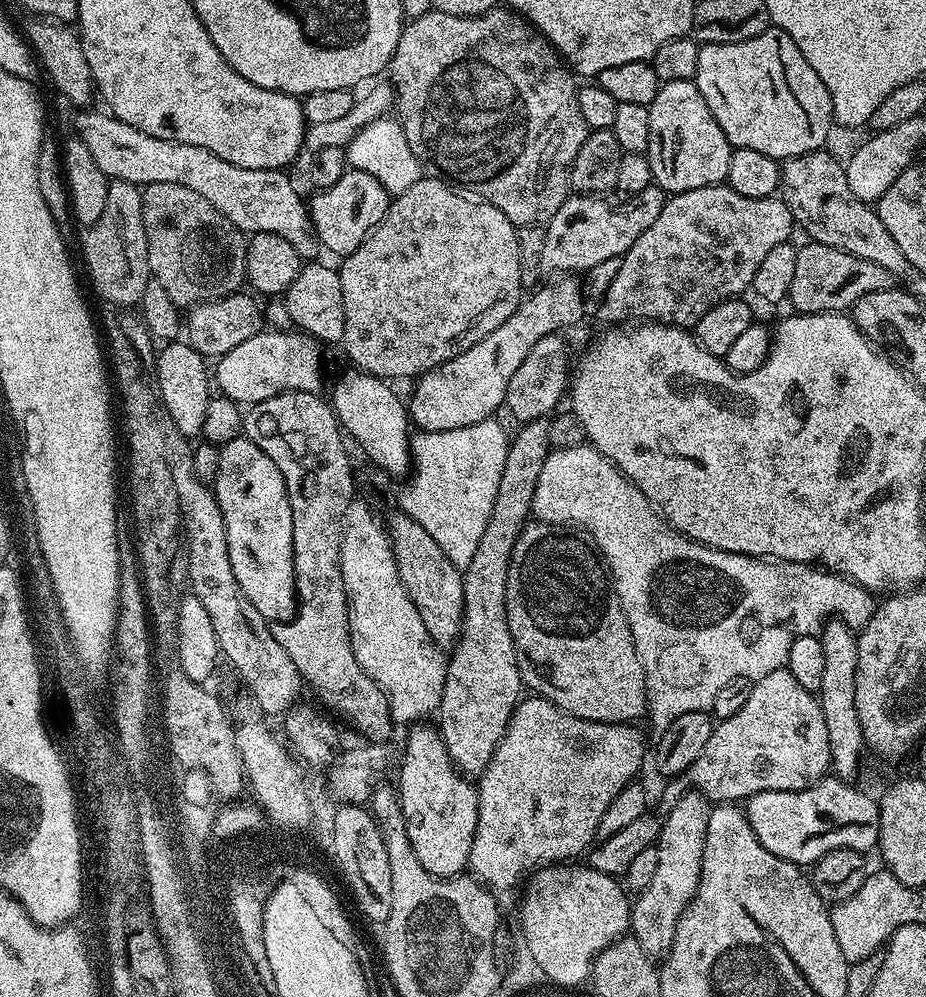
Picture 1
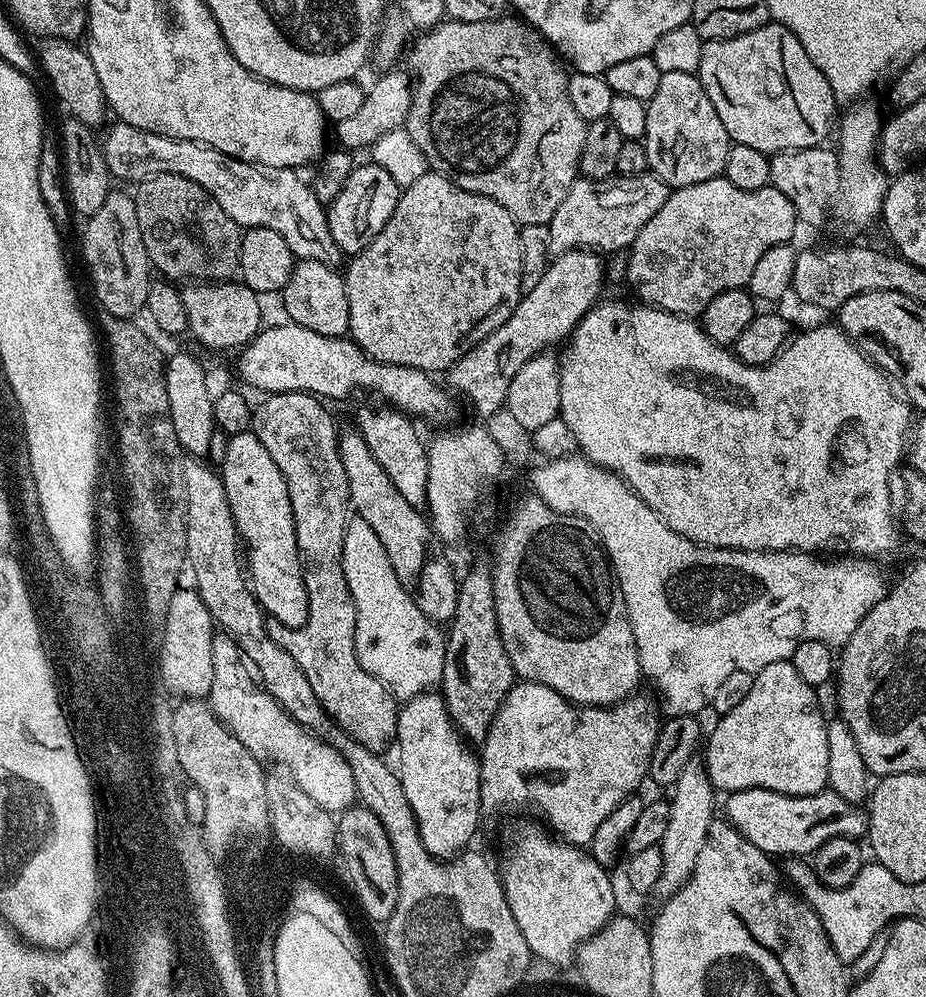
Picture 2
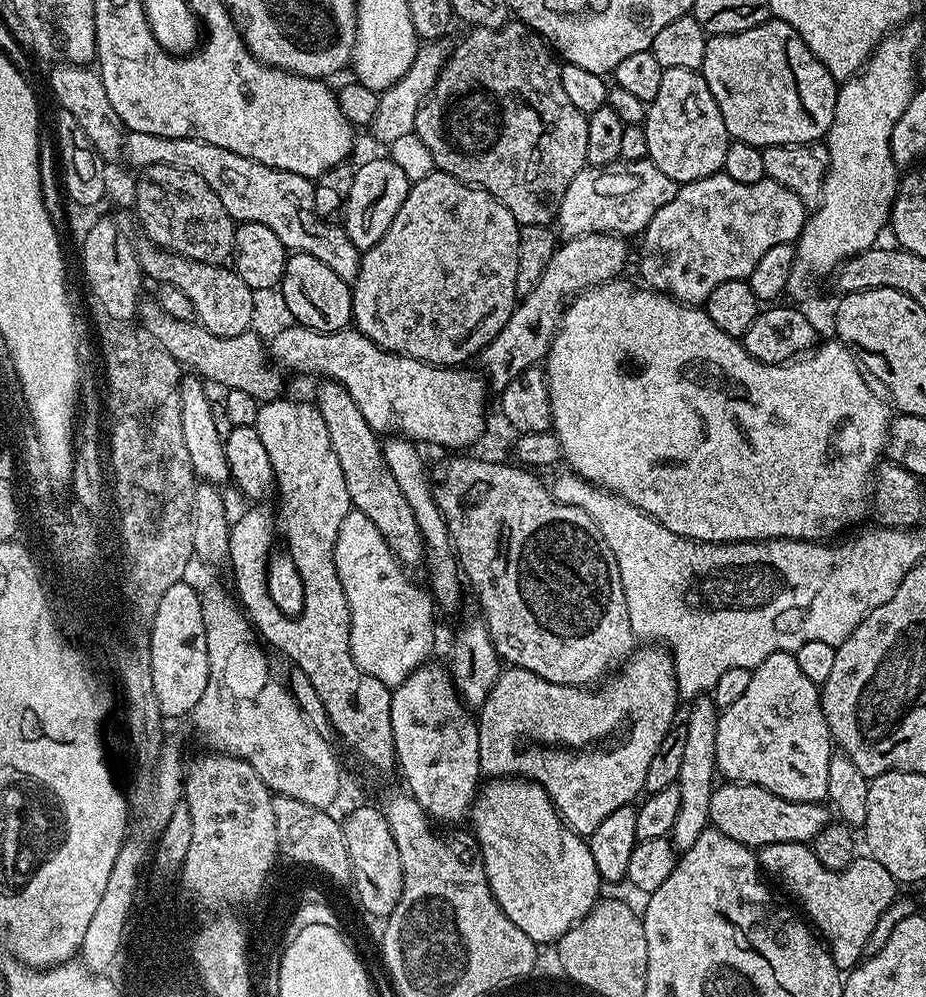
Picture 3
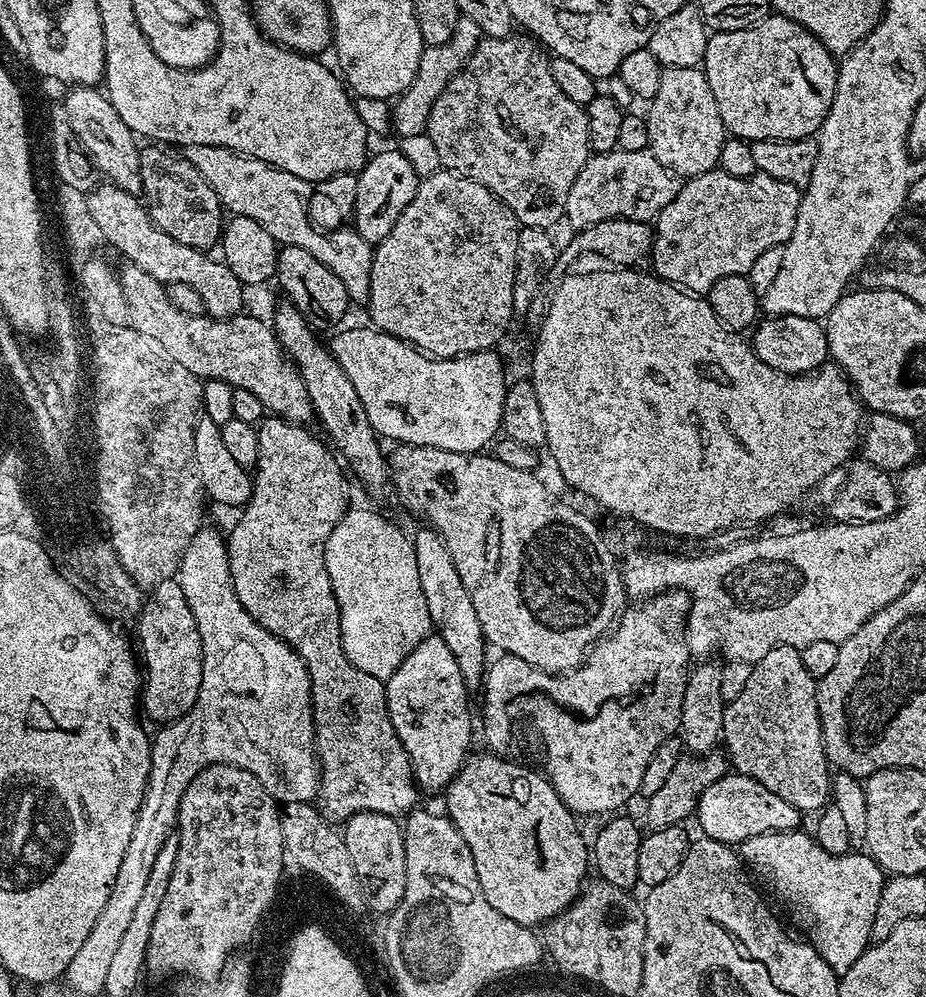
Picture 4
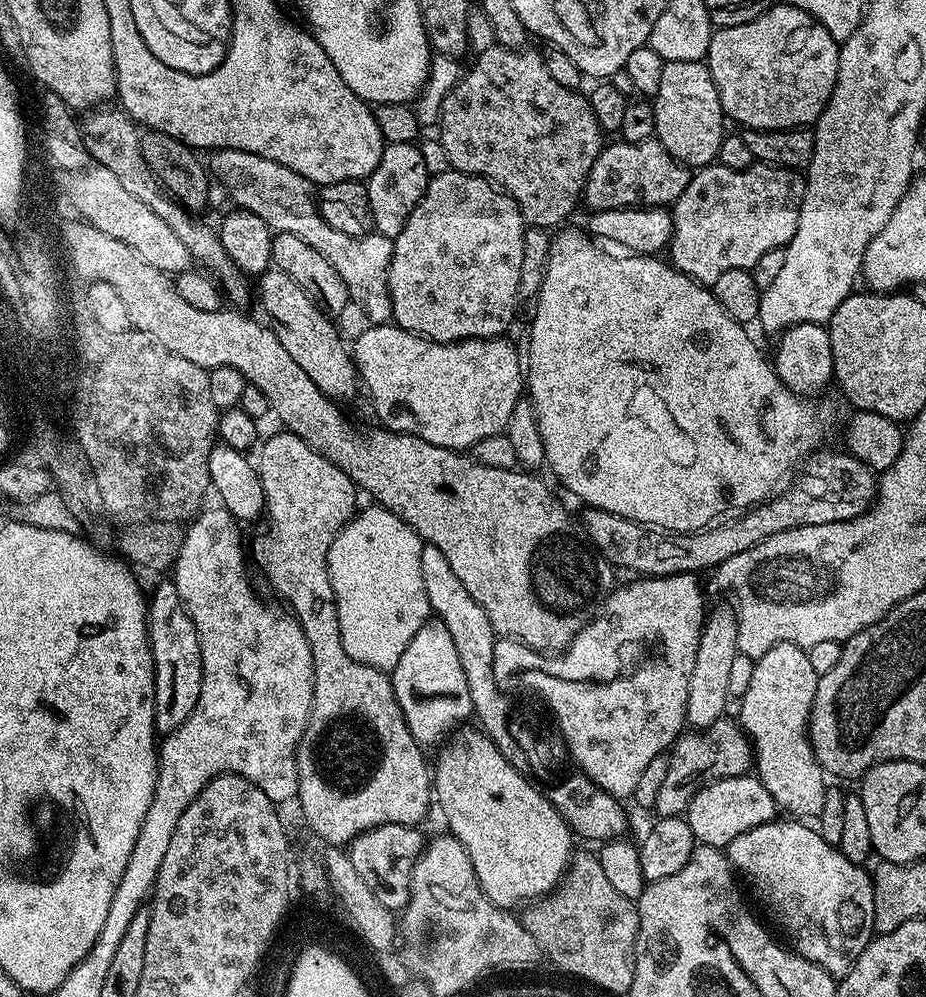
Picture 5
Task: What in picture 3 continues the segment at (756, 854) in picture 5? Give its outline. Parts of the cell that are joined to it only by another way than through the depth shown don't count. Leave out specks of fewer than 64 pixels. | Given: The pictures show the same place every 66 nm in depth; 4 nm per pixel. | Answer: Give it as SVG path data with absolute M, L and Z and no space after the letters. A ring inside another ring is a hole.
M774 842L759 849L758 859L765 877L773 881L776 879L786 891L793 892L800 899L805 912L803 915L822 937L837 968L855 968L862 959L870 930L874 930L878 918L898 896L898 882L886 870L886 866L870 855L860 854L850 862L850 866L834 872L818 862L808 844L798 842Z

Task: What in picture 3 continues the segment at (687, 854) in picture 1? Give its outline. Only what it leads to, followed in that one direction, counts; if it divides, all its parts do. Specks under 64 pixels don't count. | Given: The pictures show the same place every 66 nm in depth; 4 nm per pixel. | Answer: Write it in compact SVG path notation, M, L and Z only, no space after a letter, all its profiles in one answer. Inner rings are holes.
M705 694L691 701L688 712L688 721L683 721L682 727L686 730L686 747L682 753L682 770L678 787L680 790L680 805L678 818L674 822L670 839L677 849L683 850L694 846L698 834L703 828L709 827L710 798L714 781L717 779L716 755L714 754L714 738L716 737L716 717L718 709L711 695Z

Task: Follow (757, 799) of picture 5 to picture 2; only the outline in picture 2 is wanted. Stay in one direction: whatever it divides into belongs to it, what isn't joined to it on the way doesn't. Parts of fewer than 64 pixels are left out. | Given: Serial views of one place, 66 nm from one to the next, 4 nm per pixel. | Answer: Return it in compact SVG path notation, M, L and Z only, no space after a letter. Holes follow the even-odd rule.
M747 788L727 793L725 800L722 812L728 823L773 858L808 858L830 838L860 838L868 831L867 811L830 790L813 796L787 796L765 788Z

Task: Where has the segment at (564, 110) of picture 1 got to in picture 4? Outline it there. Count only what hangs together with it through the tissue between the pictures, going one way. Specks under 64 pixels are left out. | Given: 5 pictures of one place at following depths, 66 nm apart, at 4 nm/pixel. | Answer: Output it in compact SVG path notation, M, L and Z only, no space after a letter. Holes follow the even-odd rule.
M513 34L502 38L489 36L481 39L474 54L470 54L470 60L466 62L464 69L448 83L446 90L442 90L442 94L438 94L438 102L434 102L434 110L430 110L430 122L426 134L430 138L430 142L434 142L435 148L438 149L441 169L456 172L462 178L470 178L474 182L486 186L486 190L493 192L514 213L516 221L525 228L538 226L551 229L552 224L565 219L564 207L566 198L570 194L570 186L574 186L574 178L578 178L582 166L588 161L590 155L587 111L581 104L570 102L570 98L566 98L566 94L562 94L558 82L554 82L552 77L549 53L545 51L539 40L527 34Z

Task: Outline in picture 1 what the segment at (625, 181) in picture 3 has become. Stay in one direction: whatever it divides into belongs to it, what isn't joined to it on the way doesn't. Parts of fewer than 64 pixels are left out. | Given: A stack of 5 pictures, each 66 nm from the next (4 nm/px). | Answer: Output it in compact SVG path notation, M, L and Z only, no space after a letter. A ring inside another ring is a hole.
M653 186L642 190L637 196L624 196L617 204L608 199L612 198L601 198L596 194L572 194L562 202L562 206L558 206L558 210L544 228L540 267L545 273L580 274L576 272L596 268L599 264L606 263L607 260L619 261L620 257L625 256L630 250L630 246L634 246L634 242L638 242L638 238L642 238L643 232L654 223L654 218L658 218L658 214L662 214L666 193L663 188Z

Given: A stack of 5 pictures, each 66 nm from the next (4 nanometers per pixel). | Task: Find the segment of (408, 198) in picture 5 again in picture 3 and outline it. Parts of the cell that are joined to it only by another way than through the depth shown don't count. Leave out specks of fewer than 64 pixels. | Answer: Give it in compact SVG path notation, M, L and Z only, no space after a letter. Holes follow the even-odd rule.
M391 158L368 160L356 168L354 186L350 186L350 194L342 209L342 227L356 248L373 248L382 238L382 234L390 230L394 214L398 214L402 202L406 202L409 187L410 181L406 178L406 170L402 170L402 166L398 166Z

